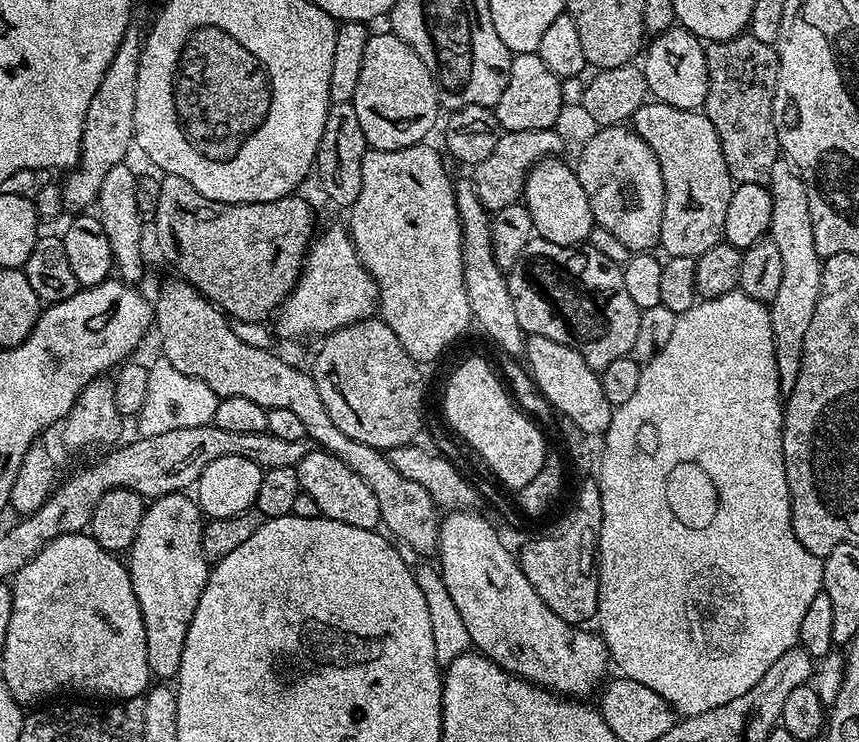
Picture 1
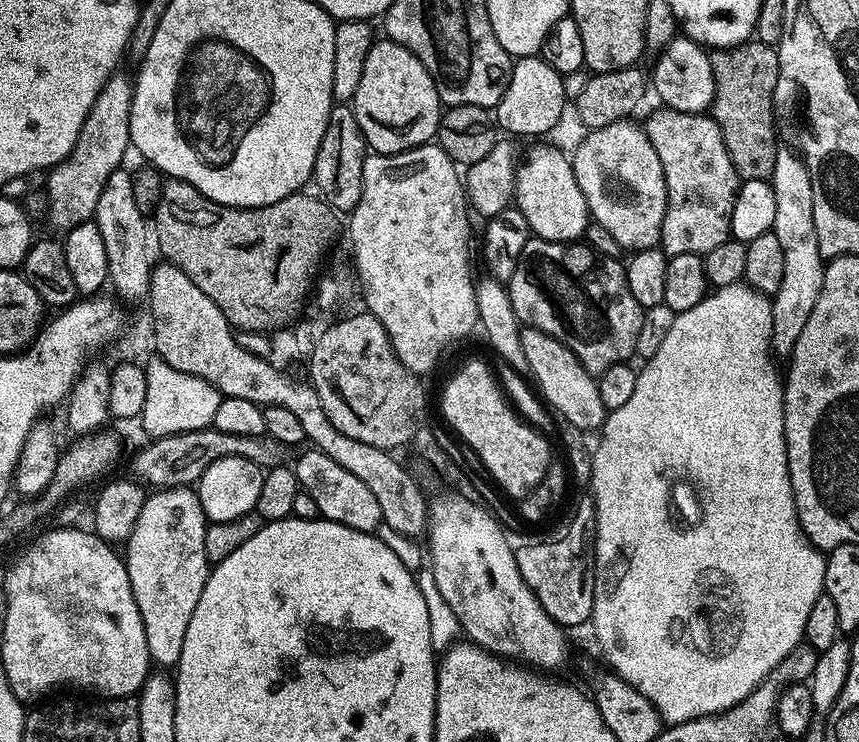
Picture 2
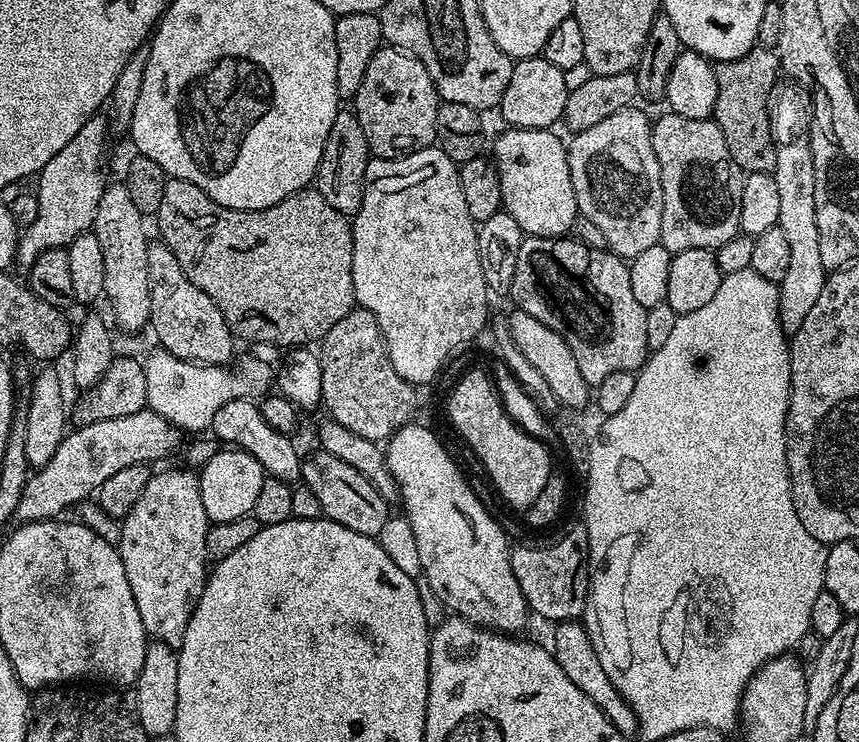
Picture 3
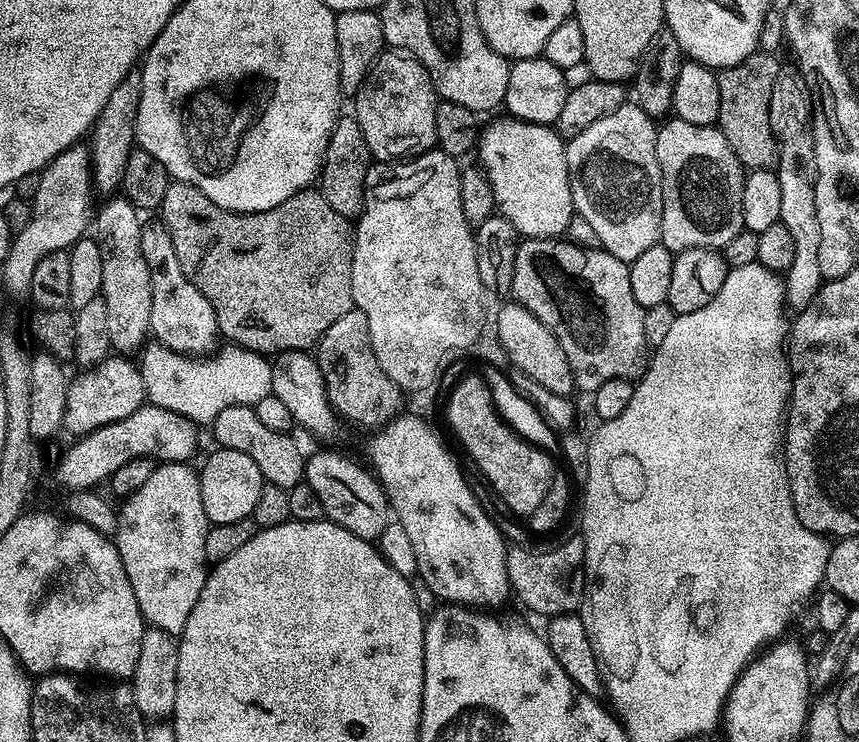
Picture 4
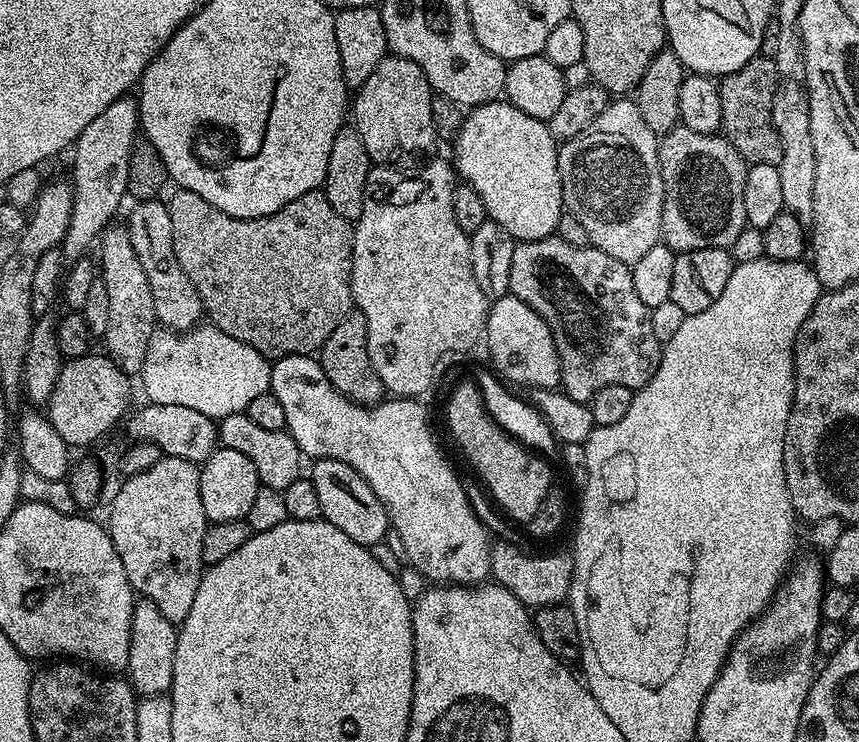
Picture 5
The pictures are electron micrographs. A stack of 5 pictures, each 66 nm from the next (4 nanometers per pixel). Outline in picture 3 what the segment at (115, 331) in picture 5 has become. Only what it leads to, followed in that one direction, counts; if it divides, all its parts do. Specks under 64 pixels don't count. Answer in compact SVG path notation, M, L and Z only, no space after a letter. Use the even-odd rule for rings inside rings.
M109 183L104 189L96 217L91 226L98 242L102 245L102 259L106 269L104 296L112 307L111 319L116 319L115 327L124 332L136 332L139 328L147 329L152 319L150 310L150 278L146 266L146 254L150 237L144 233L145 217L134 206L123 183Z

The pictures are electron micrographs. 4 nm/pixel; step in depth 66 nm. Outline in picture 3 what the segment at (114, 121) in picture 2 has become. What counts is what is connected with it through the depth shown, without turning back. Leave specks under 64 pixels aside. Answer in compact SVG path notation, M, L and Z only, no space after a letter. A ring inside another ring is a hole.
M107 115L91 116L82 126L82 130L78 130L78 134L74 134L74 138L70 138L70 142L66 142L66 146L62 146L62 150L58 150L58 154L54 154L54 158L50 158L50 162L46 162L46 166L38 173L40 185L34 188L38 202L38 214L34 222L23 228L19 233L14 261L17 269L20 267L23 270L29 270L44 251L51 248L67 248L71 240L91 229L106 187L106 179L104 180L104 143L108 140L108 130L110 131L110 120Z

